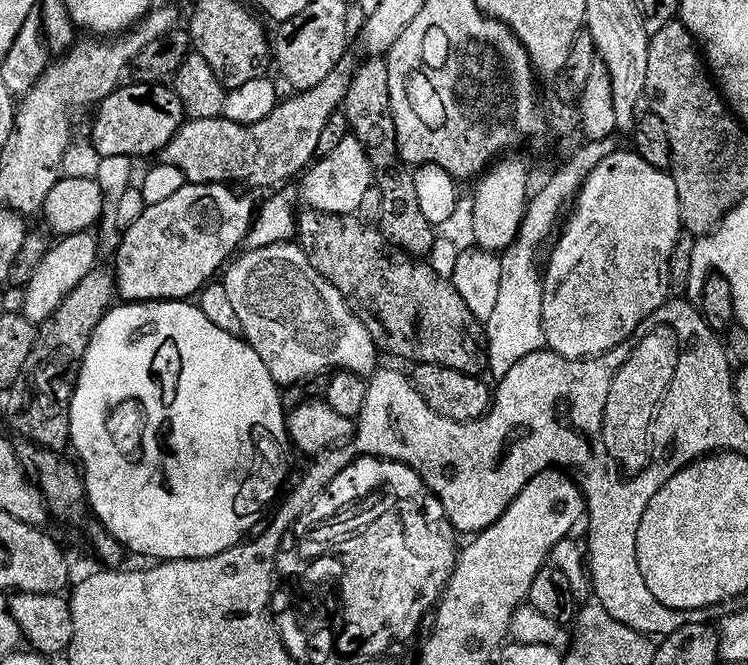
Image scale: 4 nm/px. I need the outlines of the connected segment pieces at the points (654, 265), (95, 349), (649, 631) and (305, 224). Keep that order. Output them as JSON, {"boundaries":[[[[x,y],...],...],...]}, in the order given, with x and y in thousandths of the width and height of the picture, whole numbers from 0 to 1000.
{"boundaries":[[[[830,226],[794,250],[774,283],[763,319],[766,331],[753,338],[749,362],[746,355],[737,368],[738,386],[734,391],[731,386],[725,409],[725,490],[737,528],[751,538],[790,541],[793,535],[807,535],[828,517],[840,517],[896,448],[896,388],[912,353],[906,280],[898,263],[881,259],[850,227]]],[[[215,451],[201,457],[162,456],[152,460],[136,478],[126,508],[115,526],[112,547],[96,586],[94,611],[95,672],[107,684],[116,762],[124,770],[140,798],[147,802],[172,832],[205,836],[209,845],[221,842],[263,842],[297,833],[314,824],[326,806],[346,785],[346,770],[374,740],[374,720],[380,716],[380,696],[385,692],[388,660],[385,627],[376,585],[366,574],[356,544],[321,505],[310,505],[302,496],[291,496],[266,460],[245,451]]],[[[822,767],[787,773],[783,842],[789,850],[790,889],[795,901],[810,911],[810,917],[822,932],[873,959],[901,953],[901,947],[912,947],[912,941],[967,935],[976,925],[973,908],[956,908],[926,920],[908,920],[896,917],[896,911],[885,911],[885,905],[880,905],[880,899],[869,893],[869,881],[864,881],[858,857],[853,851],[850,782],[858,782],[858,776],[829,776]]],[[[406,316],[406,320],[404,317],[400,320],[396,332],[394,353],[398,356],[401,374],[409,382],[409,388],[414,388],[414,400],[420,400],[420,406],[425,406],[425,412],[430,412],[430,418],[436,418],[436,424],[441,424],[441,430],[447,430],[447,436],[452,436],[452,442],[457,442],[457,448],[468,460],[471,471],[484,484],[484,490],[489,490],[489,496],[495,496],[495,502],[503,511],[504,525],[513,528],[515,523],[516,528],[525,529],[529,535],[541,535],[543,540],[552,540],[551,543],[563,547],[590,547],[602,556],[620,559],[626,565],[642,565],[643,561],[648,558],[650,523],[644,516],[644,487],[636,481],[634,472],[628,469],[628,462],[623,460],[623,454],[618,451],[618,445],[612,442],[612,436],[604,429],[604,423],[587,415],[587,412],[578,405],[576,397],[552,388],[539,376],[525,376],[516,365],[513,353],[508,350],[504,338],[484,334],[480,323],[476,322],[453,325],[452,322]]]]}

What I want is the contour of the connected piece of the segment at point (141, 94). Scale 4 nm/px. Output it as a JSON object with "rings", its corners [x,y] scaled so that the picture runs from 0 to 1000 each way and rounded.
{"rings":[[[167,125],[146,141],[127,164],[128,182],[123,186],[123,223],[130,236],[151,238],[159,233],[184,238],[218,230],[226,214],[241,200],[241,191],[249,185],[249,170],[243,147],[238,147],[234,131],[225,126]]]}

